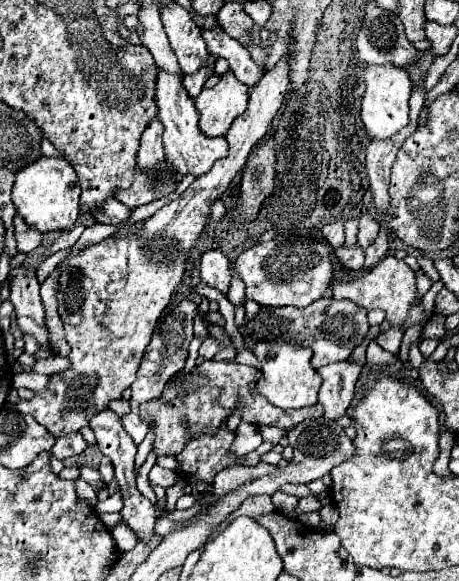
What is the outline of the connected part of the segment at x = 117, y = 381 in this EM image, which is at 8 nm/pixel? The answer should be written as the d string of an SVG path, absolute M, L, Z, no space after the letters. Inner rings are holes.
M290 35L288 55L284 55L272 71L266 71L260 83L250 89L246 111L224 135L230 143L230 155L226 159L214 163L206 175L198 177L178 199L156 211L138 231L118 239L108 237L76 257L70 257L66 267L62 267L58 313L72 347L72 353L68 355L72 367L60 375L52 375L46 393L16 405L20 413L34 415L34 419L54 437L80 431L96 411L106 409L112 399L120 399L122 391L136 379L148 339L182 279L188 251L194 247L206 225L210 203L228 189L234 175L246 163L250 149L266 135L270 121L290 89L288 63L292 59L292 43L294 39Z

